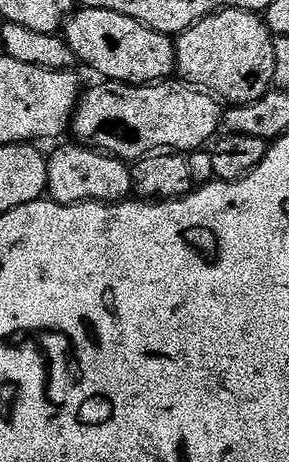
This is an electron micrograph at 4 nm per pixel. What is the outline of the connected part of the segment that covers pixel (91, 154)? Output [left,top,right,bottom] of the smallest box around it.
[47,142,132,204]

